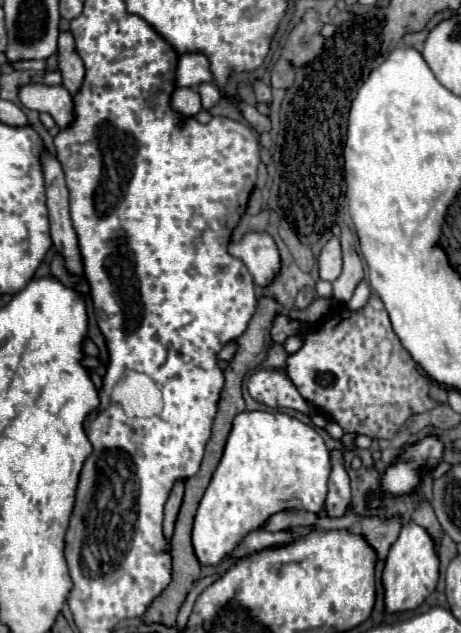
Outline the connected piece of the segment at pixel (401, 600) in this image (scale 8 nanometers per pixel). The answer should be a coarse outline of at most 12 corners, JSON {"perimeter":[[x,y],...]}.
{"perimeter":[[425,527],[401,529],[383,569],[387,611],[435,591],[439,553]]}

